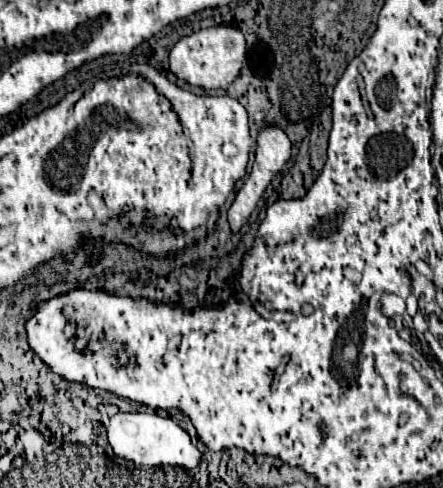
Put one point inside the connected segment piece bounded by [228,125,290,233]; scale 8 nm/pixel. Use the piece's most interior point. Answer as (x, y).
(273, 151)

